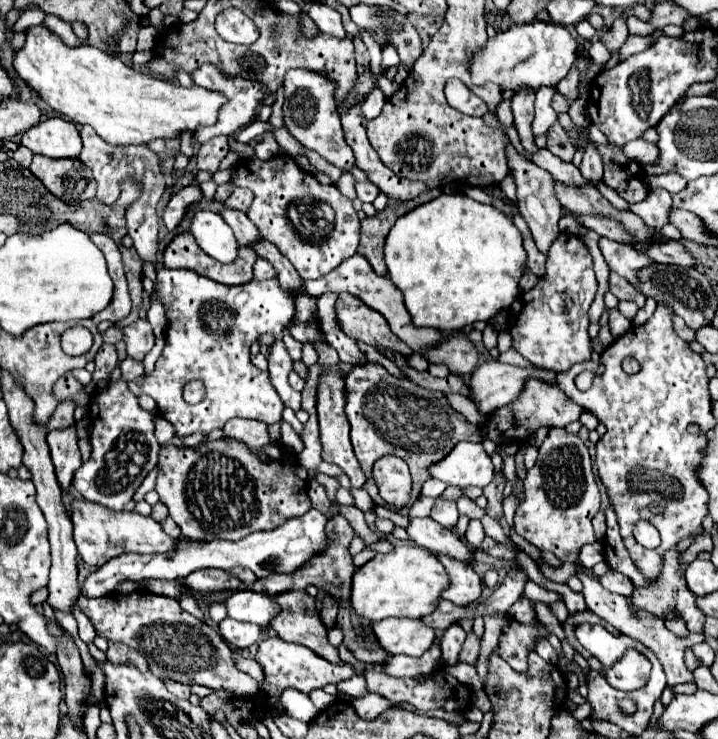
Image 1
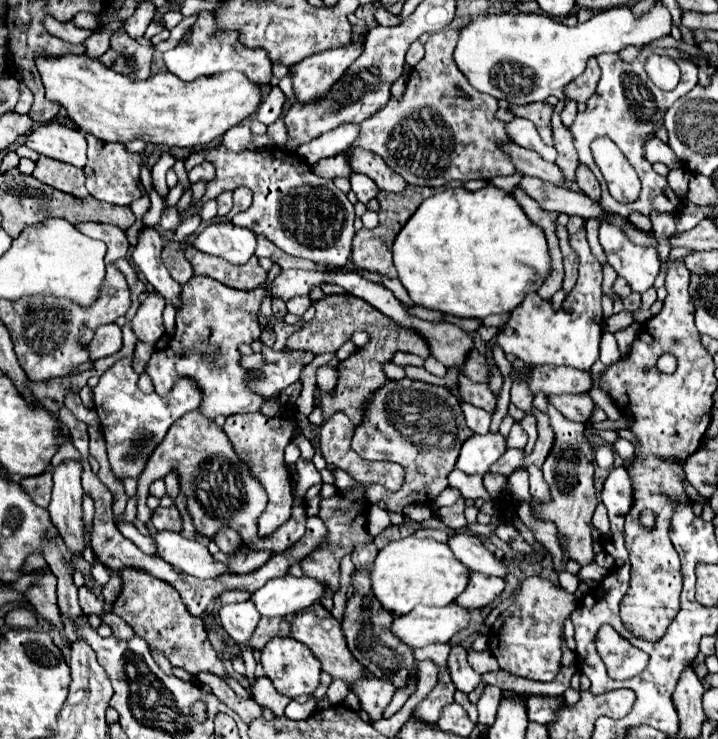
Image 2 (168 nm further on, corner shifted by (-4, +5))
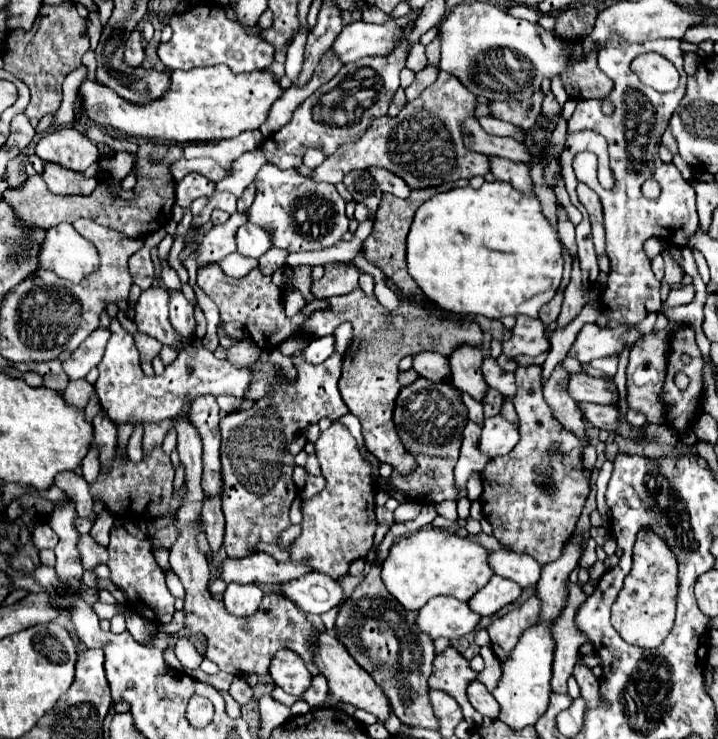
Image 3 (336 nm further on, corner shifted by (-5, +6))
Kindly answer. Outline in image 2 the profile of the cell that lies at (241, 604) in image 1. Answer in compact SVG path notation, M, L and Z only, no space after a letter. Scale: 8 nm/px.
M282 576L268 580L260 590L250 594L256 610L266 618L288 618L322 598L324 586L308 576Z

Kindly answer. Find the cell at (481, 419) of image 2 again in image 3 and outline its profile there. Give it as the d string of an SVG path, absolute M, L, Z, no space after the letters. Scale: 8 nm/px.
M469 423L465 427L463 445L461 445L461 457L459 457L457 467L455 467L459 487L465 487L469 475L475 473L475 471L481 473L485 469L485 465L491 461L491 457L487 457L487 455L483 455L479 451L479 433L481 433L481 427L475 425L475 423Z

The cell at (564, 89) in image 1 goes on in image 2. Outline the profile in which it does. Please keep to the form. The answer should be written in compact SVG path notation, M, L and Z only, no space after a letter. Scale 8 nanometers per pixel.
M564 98L564 102L566 102L566 108L564 108L564 112L560 114L560 118L562 118L562 122L564 122L566 126L570 126L570 124L574 122L576 114L578 114L578 104L572 102L570 98Z

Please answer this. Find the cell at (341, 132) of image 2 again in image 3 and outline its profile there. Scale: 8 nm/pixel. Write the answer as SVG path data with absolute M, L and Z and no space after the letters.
M307 151L303 157L303 165L309 169L319 167L323 161L325 161L325 155L321 155L321 151Z

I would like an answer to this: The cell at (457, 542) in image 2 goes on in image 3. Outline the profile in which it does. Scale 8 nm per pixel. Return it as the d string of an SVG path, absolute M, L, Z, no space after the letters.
M493 551L489 553L489 565L495 575L511 579L521 587L537 585L539 581L539 563L531 555L515 551Z

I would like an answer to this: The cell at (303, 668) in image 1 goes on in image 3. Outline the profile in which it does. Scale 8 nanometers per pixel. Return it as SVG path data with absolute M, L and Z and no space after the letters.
M277 651L277 655L271 661L271 679L275 681L277 687L281 687L283 691L291 693L291 695L303 695L307 691L307 687L311 685L311 675L305 667L305 663L301 663L301 659L297 659L297 655L293 655L293 651Z

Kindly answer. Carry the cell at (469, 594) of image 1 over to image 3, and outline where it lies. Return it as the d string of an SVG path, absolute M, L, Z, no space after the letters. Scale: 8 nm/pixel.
M493 575L493 579L469 599L469 607L483 617L491 617L501 611L505 605L515 603L521 597L521 587L509 579Z

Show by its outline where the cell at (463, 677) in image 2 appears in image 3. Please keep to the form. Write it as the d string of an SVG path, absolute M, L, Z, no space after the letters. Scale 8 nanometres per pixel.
M477 679L473 683L469 683L467 687L467 697L471 701L471 705L485 717L489 719L497 719L499 717L499 703L493 699L493 695L487 691L487 687L483 683L479 683Z

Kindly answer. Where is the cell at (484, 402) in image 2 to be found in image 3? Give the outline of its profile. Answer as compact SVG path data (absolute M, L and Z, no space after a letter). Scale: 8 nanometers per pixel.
M489 389L487 391L487 397L485 397L485 403L483 403L483 407L485 407L485 417L493 417L493 415L497 415L499 411L501 411L501 405L503 405L503 395L497 391L497 389Z

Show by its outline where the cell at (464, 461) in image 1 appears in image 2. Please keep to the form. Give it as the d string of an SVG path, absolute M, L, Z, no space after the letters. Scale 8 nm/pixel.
M474 434L462 444L456 468L466 474L486 474L504 452L506 440L500 434Z

